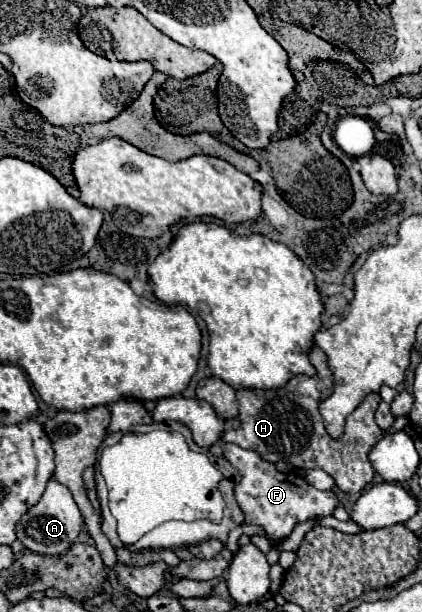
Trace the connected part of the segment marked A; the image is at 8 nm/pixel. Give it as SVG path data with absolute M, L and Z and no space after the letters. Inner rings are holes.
M50 479L42 499L34 507L30 507L22 515L22 519L16 523L16 539L26 549L30 549L34 553L40 553L40 555L62 555L78 539L80 529L82 529L82 515L80 515L80 509L78 509L76 501L74 501L72 493L62 483Z

